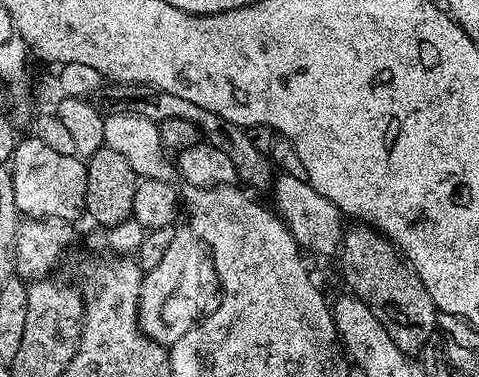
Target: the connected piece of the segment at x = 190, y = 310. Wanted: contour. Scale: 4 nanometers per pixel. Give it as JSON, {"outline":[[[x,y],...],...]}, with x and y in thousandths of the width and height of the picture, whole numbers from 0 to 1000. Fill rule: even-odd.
{"outline":[[[382,607],[367,610],[347,679],[338,679],[326,708],[305,719],[292,751],[292,870],[303,897],[317,897],[344,923],[380,902],[388,881],[449,822],[463,777],[434,655],[399,607]]]}

